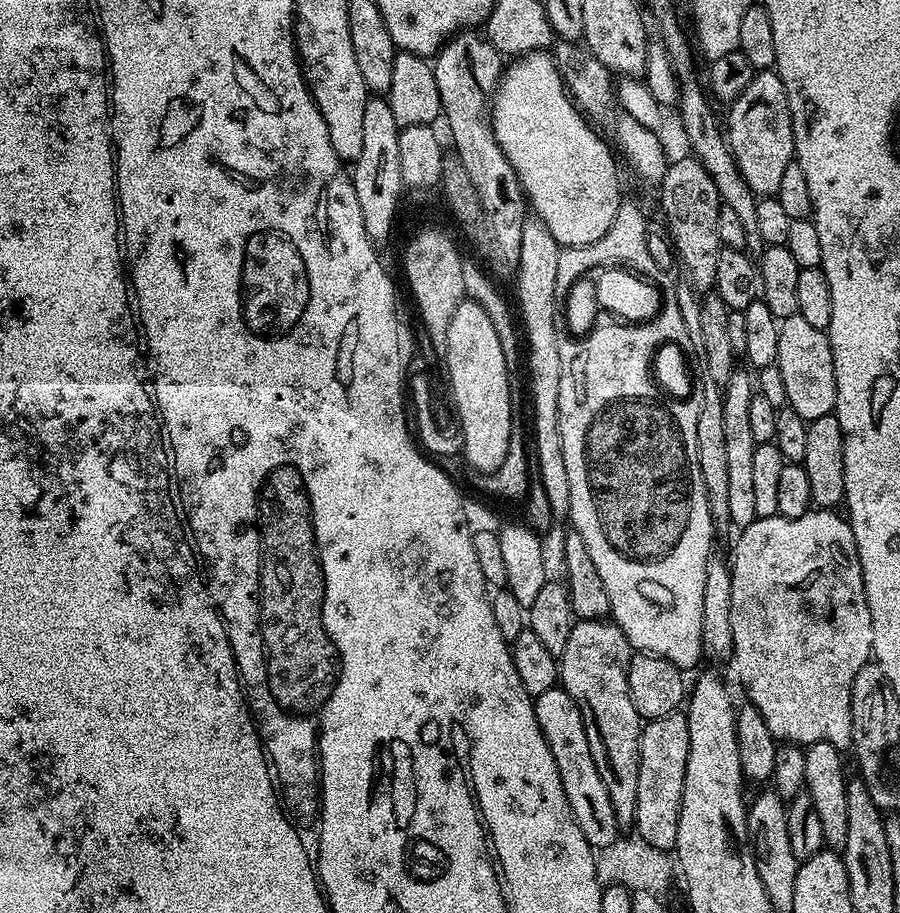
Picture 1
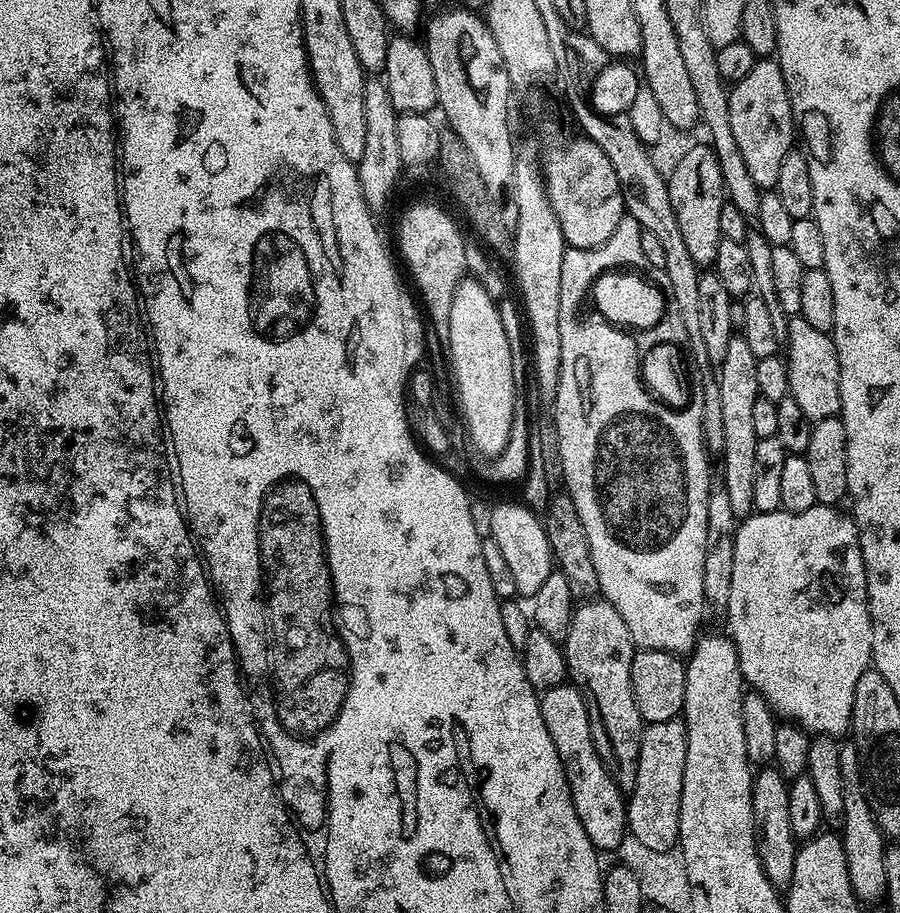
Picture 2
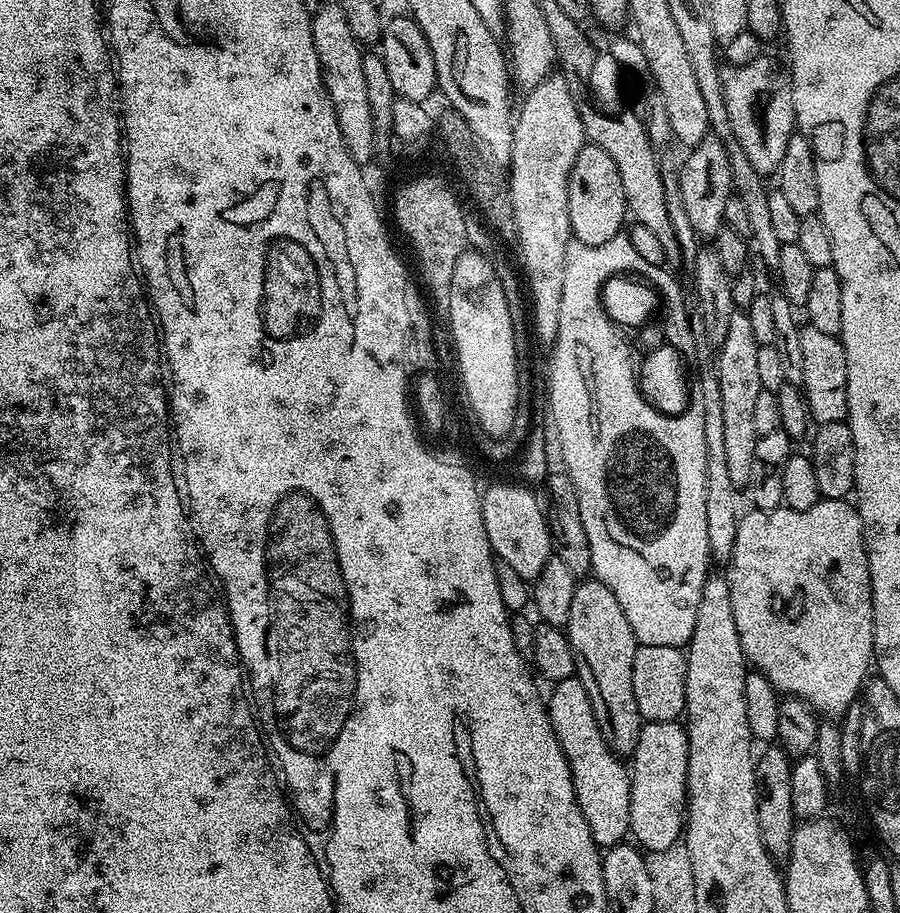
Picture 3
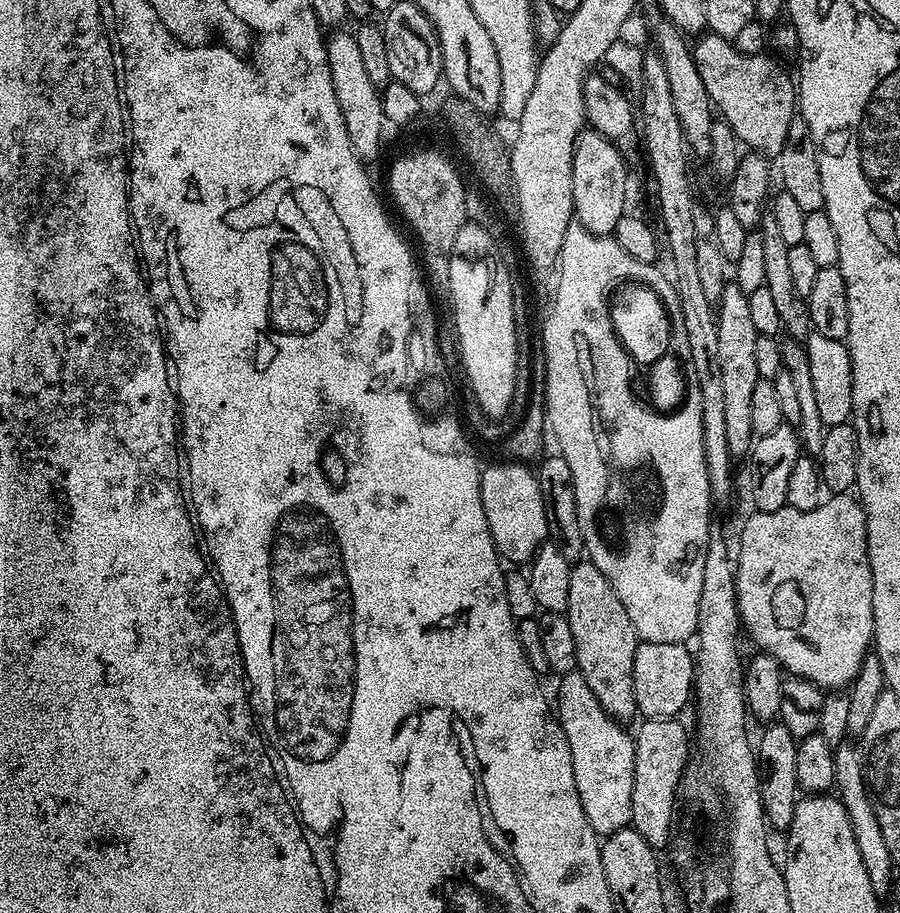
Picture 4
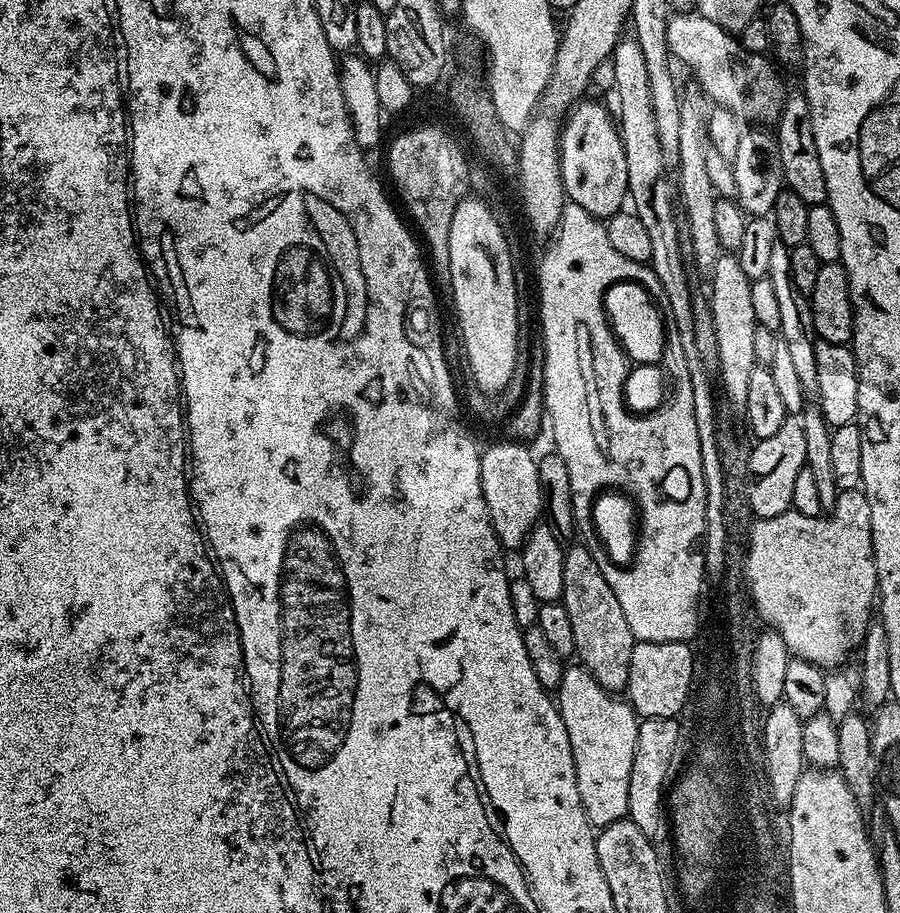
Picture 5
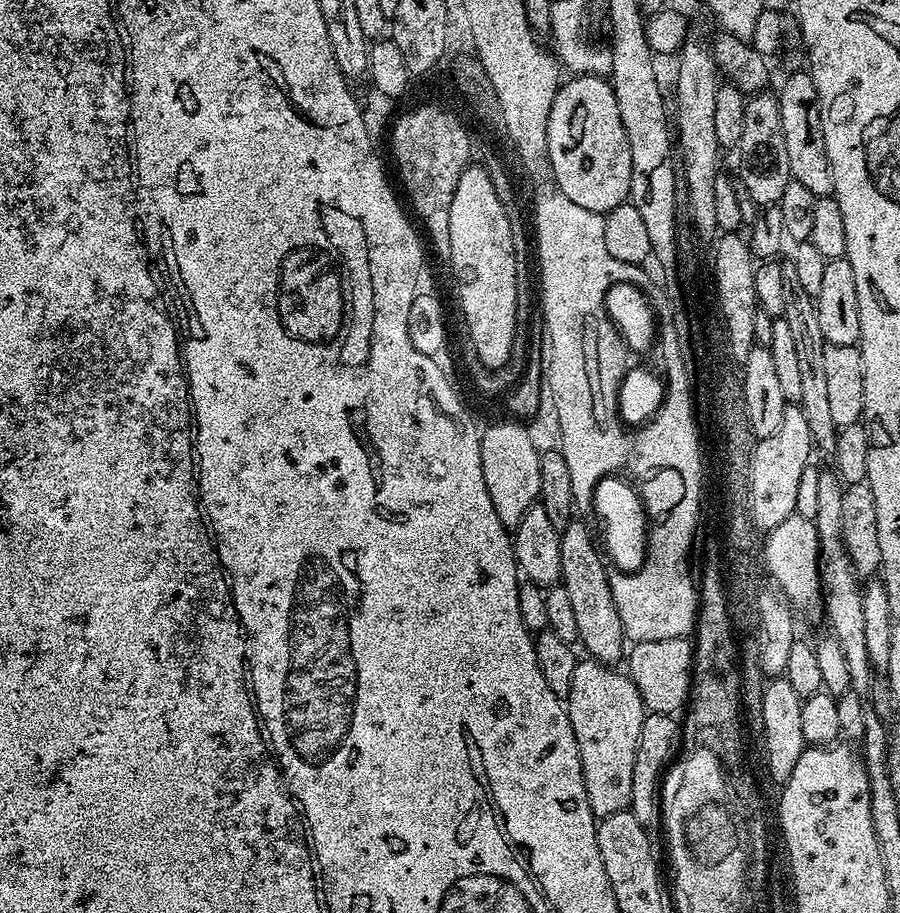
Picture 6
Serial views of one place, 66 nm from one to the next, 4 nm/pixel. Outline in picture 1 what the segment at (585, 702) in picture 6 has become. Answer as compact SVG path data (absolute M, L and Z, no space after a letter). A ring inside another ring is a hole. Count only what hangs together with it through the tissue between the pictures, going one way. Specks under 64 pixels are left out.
M557 686L546 690L546 694L534 697L534 714L546 738L546 746L550 746L550 754L554 754L554 766L558 766L562 790L566 790L566 802L570 802L574 822L578 822L582 838L586 838L586 842L594 850L610 846L621 835L622 829L618 818L614 818L614 802L610 802L610 793L606 791L606 786L598 775L598 766L594 766L578 702L574 702L574 698L570 698L564 688Z

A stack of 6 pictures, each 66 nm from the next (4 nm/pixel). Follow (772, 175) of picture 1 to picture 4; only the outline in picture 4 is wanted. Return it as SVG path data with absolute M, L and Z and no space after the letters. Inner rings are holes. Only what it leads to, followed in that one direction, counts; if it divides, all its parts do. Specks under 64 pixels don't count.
M704 34L697 40L700 41L694 44L692 57L715 111L728 121L745 149L769 158L779 157L786 142L786 130L790 130L790 122L798 112L798 88L793 77L791 80L768 54L742 54L724 36Z

